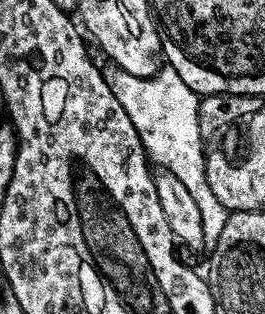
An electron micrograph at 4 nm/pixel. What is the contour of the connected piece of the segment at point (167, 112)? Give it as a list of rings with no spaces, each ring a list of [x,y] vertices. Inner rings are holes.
[[[168,66],[157,69],[154,76],[136,76],[127,74],[123,69],[114,67],[113,73],[108,73],[107,79],[117,101],[127,110],[135,130],[141,135],[141,145],[145,147],[146,157],[154,165],[164,171],[175,174],[187,190],[191,190],[191,198],[199,205],[199,214],[205,219],[205,235],[210,241],[217,240],[223,234],[227,210],[211,194],[211,186],[207,186],[205,173],[205,158],[207,147],[201,141],[203,129],[199,122],[199,97],[192,92]],[[157,163],[157,164],[156,164]]]

